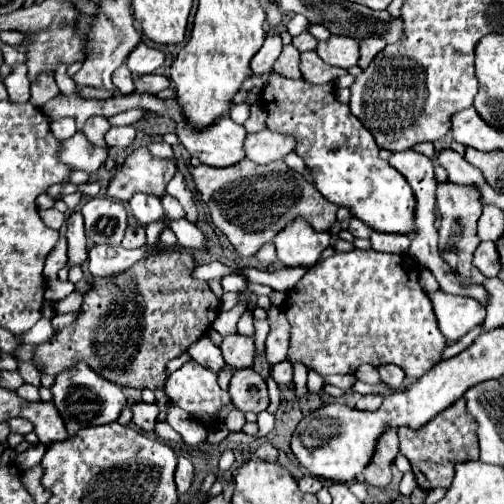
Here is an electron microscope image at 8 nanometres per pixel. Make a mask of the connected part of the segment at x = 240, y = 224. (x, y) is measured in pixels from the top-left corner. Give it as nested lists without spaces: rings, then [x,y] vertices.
[[[245,158],[229,168],[199,164],[189,168],[189,174],[201,200],[211,210],[213,224],[229,238],[241,256],[255,256],[265,242],[273,240],[273,236],[297,216],[309,220],[317,230],[329,230],[335,222],[337,206],[323,198],[313,184],[309,184],[299,172],[291,170],[283,160],[261,166]]]

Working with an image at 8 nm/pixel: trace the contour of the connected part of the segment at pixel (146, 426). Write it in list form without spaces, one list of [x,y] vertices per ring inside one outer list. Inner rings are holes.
[[[139,402],[139,404],[133,404],[133,424],[139,426],[141,430],[145,430],[147,434],[153,434],[153,428],[155,428],[155,422],[157,422],[157,406],[155,404],[145,404],[145,402]]]

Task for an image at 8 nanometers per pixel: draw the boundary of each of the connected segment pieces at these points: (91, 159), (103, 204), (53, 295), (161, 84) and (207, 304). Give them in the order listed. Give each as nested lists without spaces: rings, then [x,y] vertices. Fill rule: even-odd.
[[[77,132],[63,142],[61,160],[69,164],[73,170],[85,170],[89,174],[95,174],[99,166],[107,160],[107,154],[107,148],[91,144],[83,132]]]
[[[91,198],[81,214],[85,218],[85,234],[91,244],[119,244],[127,228],[127,208],[113,198]]]
[[[49,280],[49,282],[47,282],[45,298],[47,298],[47,300],[61,300],[61,298],[69,296],[73,290],[75,290],[75,286],[73,286],[69,280],[67,280],[67,282],[61,282],[61,280]]]
[[[149,74],[149,76],[135,76],[135,92],[139,94],[157,94],[165,88],[169,88],[169,80],[161,74]]]
[[[153,222],[147,226],[147,250],[149,254],[136,264],[123,270],[121,274],[107,276],[107,278],[89,278],[89,290],[83,294],[83,304],[77,312],[73,324],[65,326],[63,330],[55,332],[47,342],[37,344],[33,350],[33,366],[43,374],[57,376],[63,370],[73,368],[77,362],[85,362],[93,372],[101,378],[117,384],[117,386],[131,386],[137,390],[165,390],[165,382],[169,378],[165,366],[169,360],[187,352],[191,344],[195,344],[201,336],[207,334],[213,320],[221,310],[221,302],[209,290],[207,282],[195,280],[191,273],[196,267],[193,256],[187,251],[161,250],[157,246],[159,232],[167,228],[163,222]]]

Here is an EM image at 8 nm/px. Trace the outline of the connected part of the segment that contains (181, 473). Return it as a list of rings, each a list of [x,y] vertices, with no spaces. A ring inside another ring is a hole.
[[[179,456],[179,464],[175,470],[175,484],[177,484],[177,492],[179,494],[187,494],[189,486],[191,486],[191,478],[193,478],[193,464],[189,458]]]

